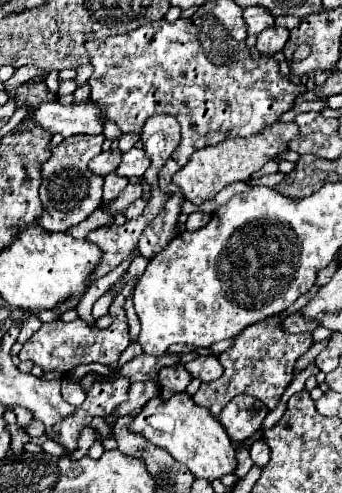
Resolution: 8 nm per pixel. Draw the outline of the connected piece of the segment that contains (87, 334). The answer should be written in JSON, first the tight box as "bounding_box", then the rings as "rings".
{"bounding_box":[20,278,136,372],"rings":[[[132,278],[126,288],[114,298],[112,306],[110,306],[110,316],[112,316],[112,324],[102,330],[96,325],[88,326],[84,320],[74,320],[74,322],[48,322],[42,324],[42,328],[38,332],[32,334],[32,338],[22,346],[20,350],[20,360],[32,360],[34,364],[42,366],[44,372],[50,370],[60,370],[60,372],[68,372],[80,364],[90,364],[90,362],[100,362],[106,364],[110,368],[116,368],[120,354],[126,350],[126,346],[130,344],[130,334],[128,334],[128,320],[126,320],[126,310],[124,310],[124,302],[126,298],[134,292],[136,288],[136,280]]]}

